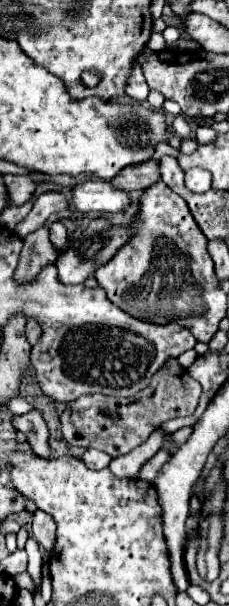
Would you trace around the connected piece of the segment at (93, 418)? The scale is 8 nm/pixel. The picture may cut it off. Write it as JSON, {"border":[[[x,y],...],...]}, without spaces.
{"border":[[[170,359],[154,377],[152,383],[136,393],[134,397],[104,397],[104,395],[82,395],[72,403],[66,403],[62,421],[62,435],[70,445],[92,447],[118,457],[130,453],[134,447],[144,443],[152,431],[164,421],[180,415],[192,415],[198,407],[200,383],[196,383],[179,365],[177,359]]]}

